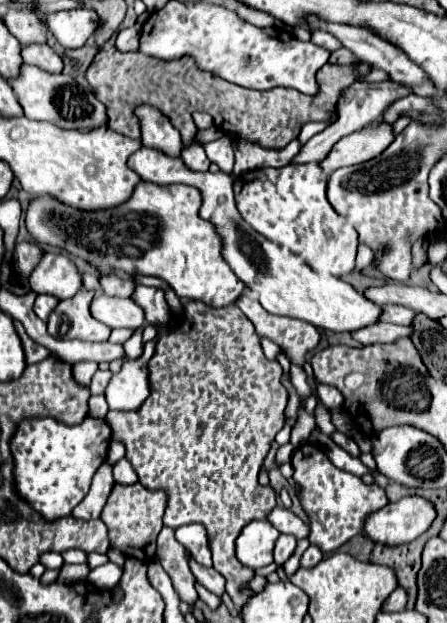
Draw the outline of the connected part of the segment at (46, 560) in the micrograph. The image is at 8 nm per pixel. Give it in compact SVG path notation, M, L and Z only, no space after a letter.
M45 552L45 554L39 556L39 562L41 562L45 568L61 568L63 558L61 558L61 554L57 554L57 552Z

